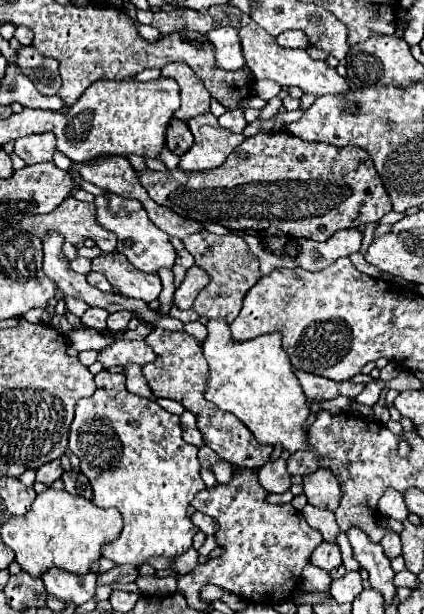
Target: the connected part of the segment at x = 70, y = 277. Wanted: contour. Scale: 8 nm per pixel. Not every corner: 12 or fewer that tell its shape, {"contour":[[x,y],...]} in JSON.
{"contour":[[43,236],[43,272],[63,296],[107,312],[137,312],[165,330],[183,322],[159,316],[141,300],[105,294],[71,270],[63,236]]}

